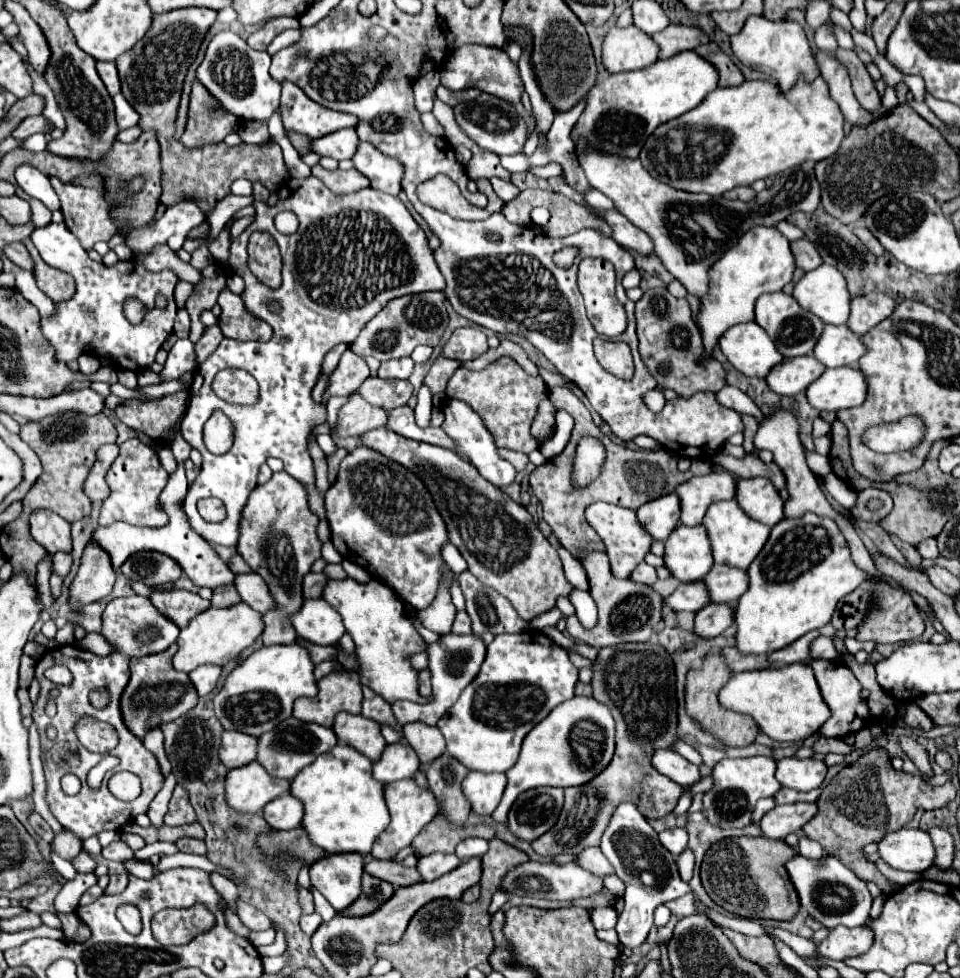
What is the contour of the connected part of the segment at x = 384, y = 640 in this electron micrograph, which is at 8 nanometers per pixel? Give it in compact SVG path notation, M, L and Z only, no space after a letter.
M347 577L343 581L331 579L323 597L343 615L343 625L355 641L355 651L361 665L361 683L381 695L387 703L395 703L399 699L427 703L427 699L417 693L417 671L409 665L409 655L421 653L425 641L415 631L413 621L405 613L403 603L395 597L395 593L377 579L357 583L355 579Z

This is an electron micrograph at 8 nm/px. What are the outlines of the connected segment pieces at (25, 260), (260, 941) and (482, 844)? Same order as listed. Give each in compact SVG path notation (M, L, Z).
M11 243L11 245L7 245L5 255L7 255L17 267L33 273L33 259L31 259L31 255L29 255L29 251L25 249L23 243Z
M270 928L265 931L255 932L252 931L249 936L249 941L254 947L270 945L275 940L275 930Z
M469 837L469 839L463 839L463 843L457 845L455 853L457 853L463 861L467 861L467 859L471 859L471 857L481 857L481 855L485 855L485 851L487 851L487 843L489 843L487 839Z

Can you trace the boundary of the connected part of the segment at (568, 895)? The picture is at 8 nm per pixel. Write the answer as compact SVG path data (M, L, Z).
M527 861L523 865L515 865L501 879L501 891L519 895L519 897L543 897L553 901L575 901L581 897L589 897L603 889L603 879L591 875L577 863L553 863L553 861Z

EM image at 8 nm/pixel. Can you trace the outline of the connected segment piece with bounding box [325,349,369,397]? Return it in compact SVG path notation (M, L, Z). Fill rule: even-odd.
M347 349L337 365L337 369L331 373L331 383L327 387L325 397L331 395L351 395L363 379L369 377L369 367L367 363L355 355L351 349Z

